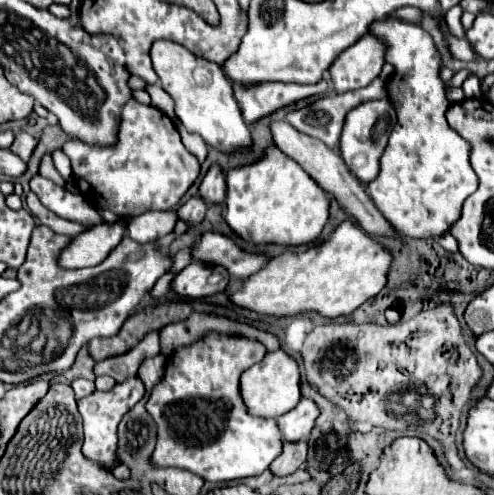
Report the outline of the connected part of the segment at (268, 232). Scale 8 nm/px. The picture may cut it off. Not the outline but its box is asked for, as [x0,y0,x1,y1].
[226,148,330,246]

